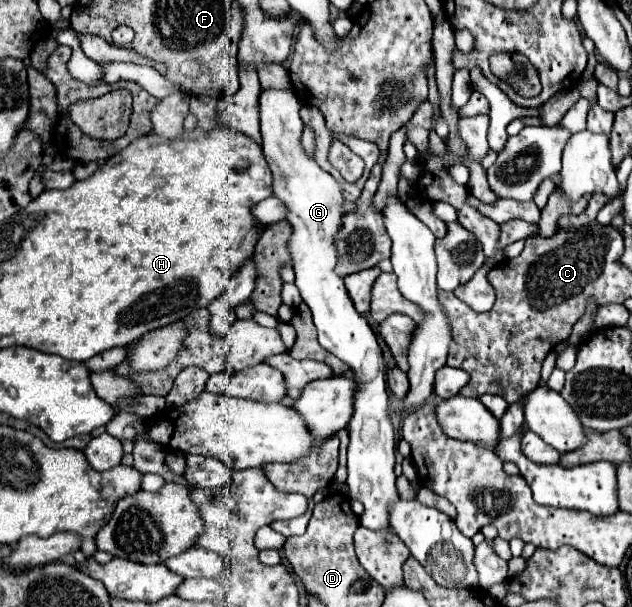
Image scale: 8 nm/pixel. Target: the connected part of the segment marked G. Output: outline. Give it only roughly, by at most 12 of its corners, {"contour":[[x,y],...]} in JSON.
{"contour":[[262,90],[262,150],[318,342],[358,384],[348,490],[390,528],[394,430],[376,332],[334,272],[344,190],[302,148],[300,100]]}

